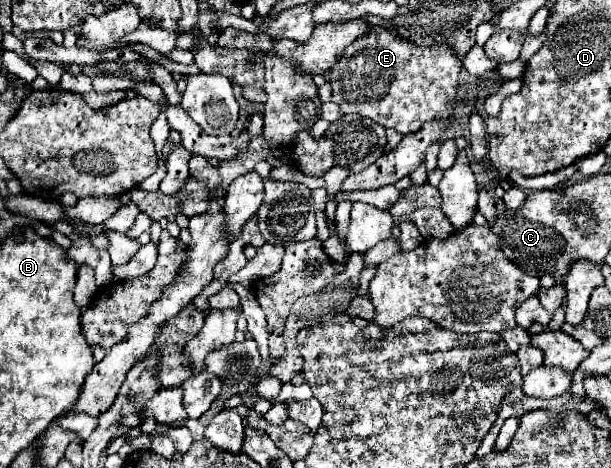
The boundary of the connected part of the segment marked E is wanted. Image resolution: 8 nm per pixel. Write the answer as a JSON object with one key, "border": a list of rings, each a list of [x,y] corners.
{"border":[[[371,26],[369,32],[357,38],[355,44],[349,44],[343,56],[331,66],[331,102],[335,102],[343,114],[359,114],[371,118],[383,128],[393,128],[405,136],[417,132],[423,122],[433,120],[435,116],[447,116],[447,112],[451,112],[461,68],[463,64],[459,62],[459,56],[447,44],[421,48],[415,42],[387,30],[385,26]]]}

